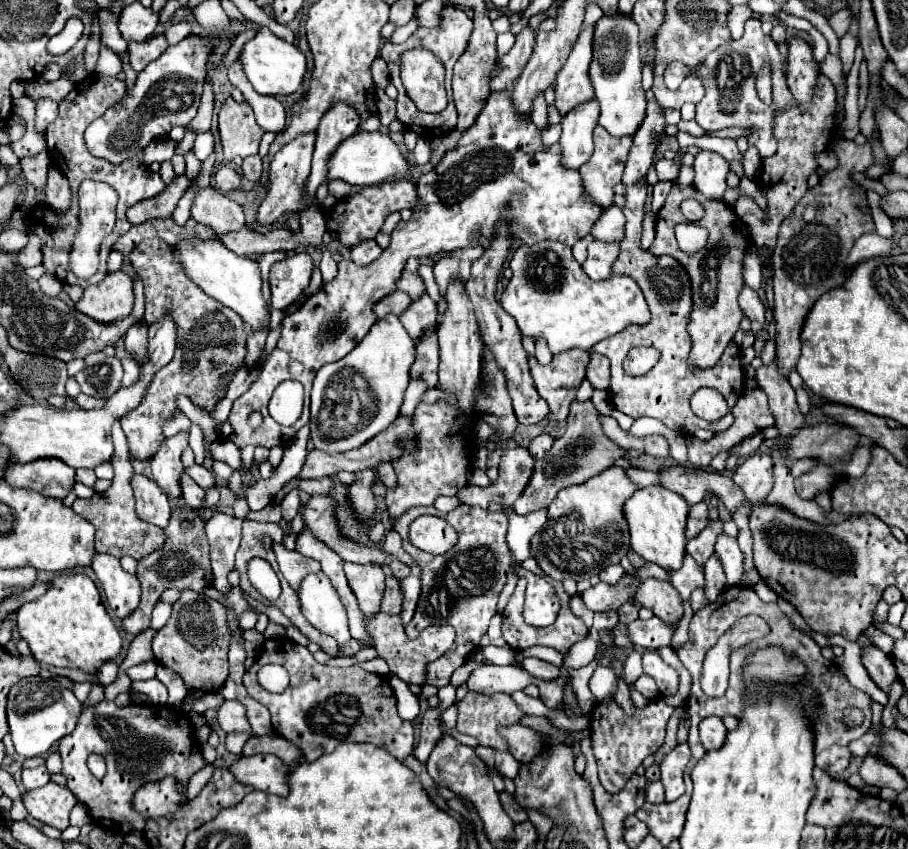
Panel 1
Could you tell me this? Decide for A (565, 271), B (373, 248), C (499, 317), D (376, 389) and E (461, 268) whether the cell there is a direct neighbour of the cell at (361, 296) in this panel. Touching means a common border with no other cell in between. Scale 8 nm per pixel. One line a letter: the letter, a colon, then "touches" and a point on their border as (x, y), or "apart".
A: touches (547, 239)
B: touches (368, 264)
C: touches (491, 239)
D: touches (334, 362)
E: touches (469, 245)

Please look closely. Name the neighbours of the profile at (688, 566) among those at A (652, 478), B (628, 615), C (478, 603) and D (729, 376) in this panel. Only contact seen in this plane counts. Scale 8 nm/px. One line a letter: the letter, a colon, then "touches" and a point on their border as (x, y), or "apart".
A: apart
B: apart
C: apart
D: apart

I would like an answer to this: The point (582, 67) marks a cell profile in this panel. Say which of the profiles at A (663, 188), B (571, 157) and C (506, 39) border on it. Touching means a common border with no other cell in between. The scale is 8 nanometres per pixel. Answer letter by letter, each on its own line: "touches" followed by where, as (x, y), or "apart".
A: apart
B: touches (578, 104)
C: apart

